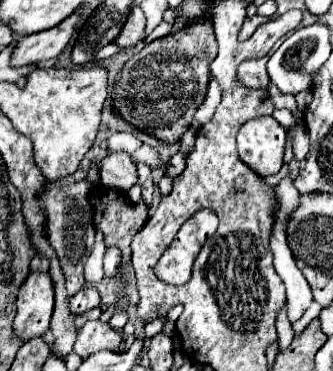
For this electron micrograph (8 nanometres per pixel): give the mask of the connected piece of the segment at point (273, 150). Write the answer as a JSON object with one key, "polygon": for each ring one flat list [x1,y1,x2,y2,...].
{"polygon":[[260,116,238,130,238,154,260,176,276,174,282,166,286,128,272,116]]}

